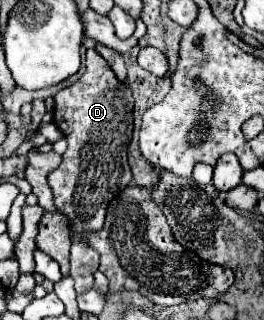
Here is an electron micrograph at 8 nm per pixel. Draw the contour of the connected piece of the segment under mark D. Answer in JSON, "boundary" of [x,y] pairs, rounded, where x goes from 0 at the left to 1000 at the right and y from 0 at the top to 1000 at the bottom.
{"boundary":[[[326,159],[326,228],[265,272],[205,297],[205,384],[242,416],[258,466],[212,534],[182,547],[220,659],[273,684],[288,728],[379,716],[402,641],[492,566],[477,459],[500,428],[500,284],[455,259],[409,197],[364,166]]]}

